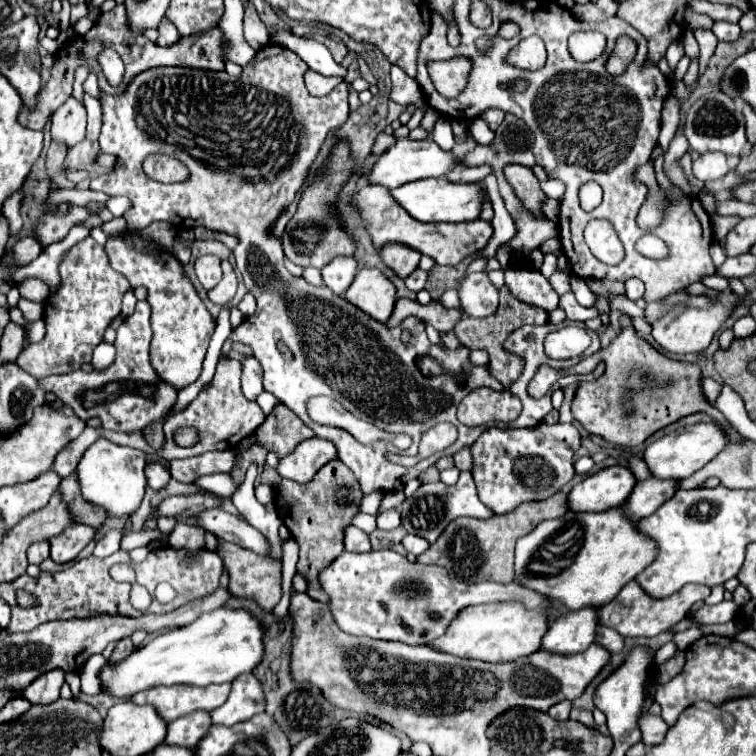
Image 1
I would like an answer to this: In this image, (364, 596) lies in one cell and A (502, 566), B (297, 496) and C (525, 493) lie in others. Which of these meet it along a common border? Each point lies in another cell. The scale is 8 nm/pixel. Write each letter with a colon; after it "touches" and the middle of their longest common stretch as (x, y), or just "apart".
A: touches (462, 580)
B: touches (319, 575)
C: apart

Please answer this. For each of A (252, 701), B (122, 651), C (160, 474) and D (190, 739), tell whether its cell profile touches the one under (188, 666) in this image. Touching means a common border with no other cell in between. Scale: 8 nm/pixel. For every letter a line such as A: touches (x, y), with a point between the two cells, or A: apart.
A: touches (240, 675)
B: touches (123, 659)
C: apart
D: apart

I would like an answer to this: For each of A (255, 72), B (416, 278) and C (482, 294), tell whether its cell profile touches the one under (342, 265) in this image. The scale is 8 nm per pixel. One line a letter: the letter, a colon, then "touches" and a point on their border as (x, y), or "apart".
A: touches (332, 290)
B: apart
C: apart

